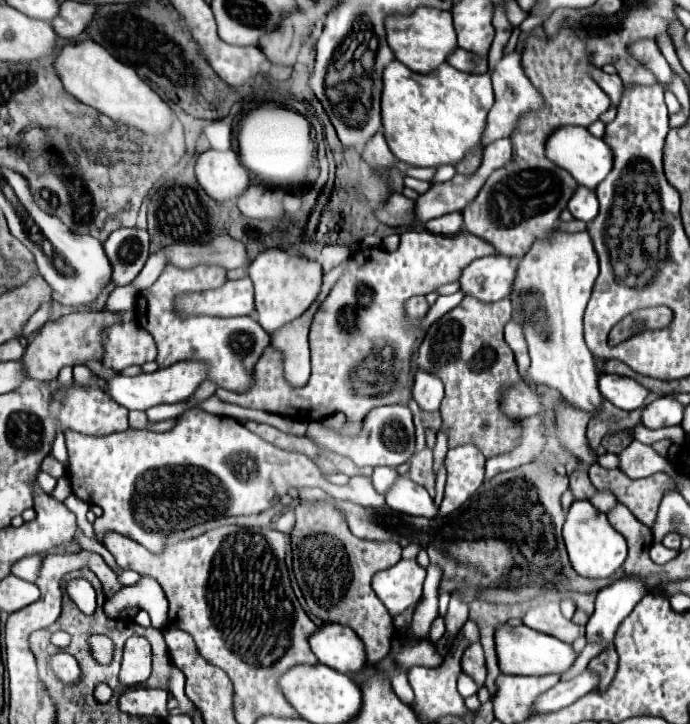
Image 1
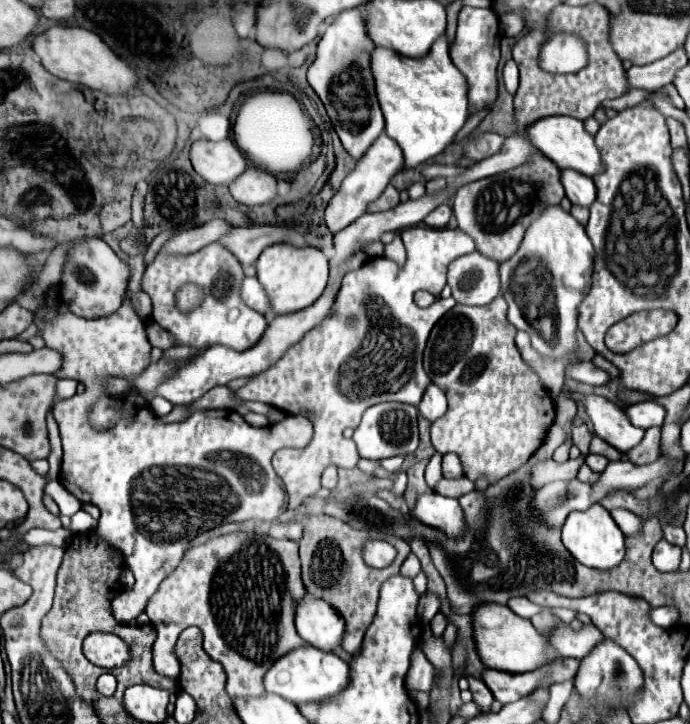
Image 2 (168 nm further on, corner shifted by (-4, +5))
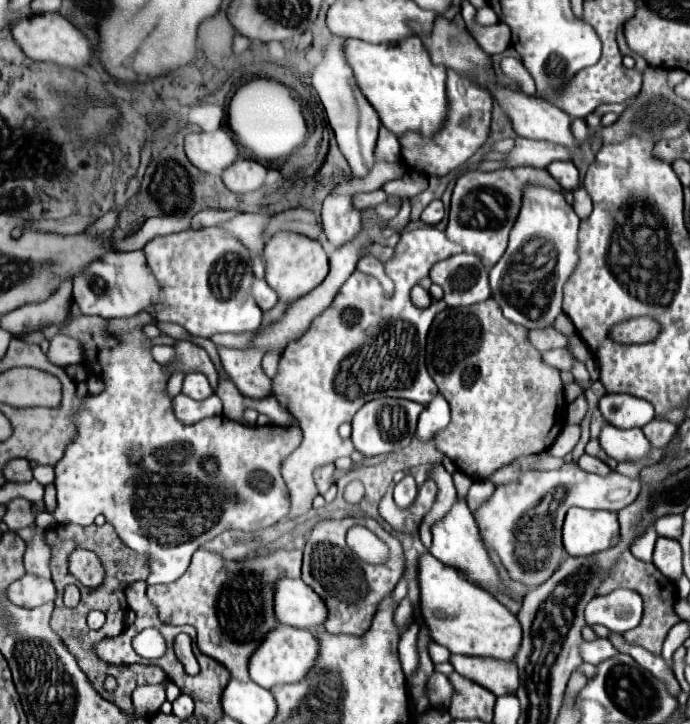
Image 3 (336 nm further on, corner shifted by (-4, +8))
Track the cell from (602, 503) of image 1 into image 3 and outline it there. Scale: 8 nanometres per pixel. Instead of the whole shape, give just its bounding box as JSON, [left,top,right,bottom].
[630,526,658,562]

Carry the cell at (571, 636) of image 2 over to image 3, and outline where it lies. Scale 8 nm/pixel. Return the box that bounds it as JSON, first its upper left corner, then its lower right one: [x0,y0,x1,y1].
[580,638,618,664]

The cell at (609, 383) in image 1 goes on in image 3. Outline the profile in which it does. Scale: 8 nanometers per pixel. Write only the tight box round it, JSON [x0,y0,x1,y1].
[542,348,574,370]

